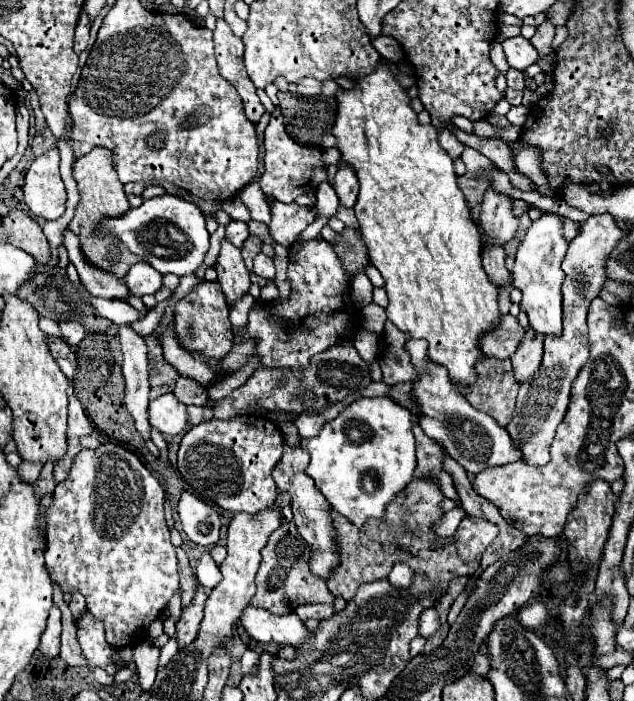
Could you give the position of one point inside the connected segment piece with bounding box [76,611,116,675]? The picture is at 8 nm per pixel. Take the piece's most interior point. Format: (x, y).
(90, 632)

